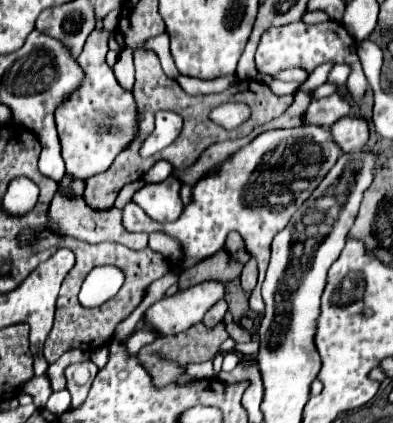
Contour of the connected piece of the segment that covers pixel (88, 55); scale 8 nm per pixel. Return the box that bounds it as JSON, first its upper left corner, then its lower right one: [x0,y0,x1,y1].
[56,27,138,179]

